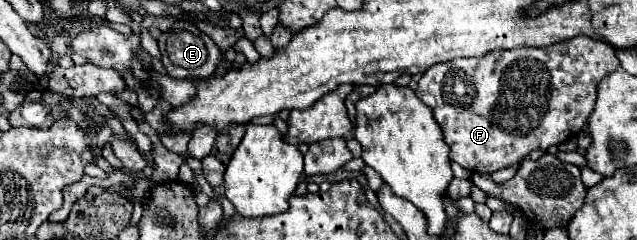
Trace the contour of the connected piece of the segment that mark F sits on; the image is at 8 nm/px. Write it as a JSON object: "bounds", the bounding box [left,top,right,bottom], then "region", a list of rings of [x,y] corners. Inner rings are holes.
{"bounds":[417,38,619,174],"region":[[[571,38],[547,48],[493,50],[483,58],[457,58],[435,64],[421,76],[417,96],[433,110],[445,142],[451,148],[449,158],[469,172],[491,174],[519,162],[531,150],[547,150],[549,146],[557,146],[567,138],[577,136],[595,106],[599,80],[615,68],[619,68],[619,60],[607,42]]]}

